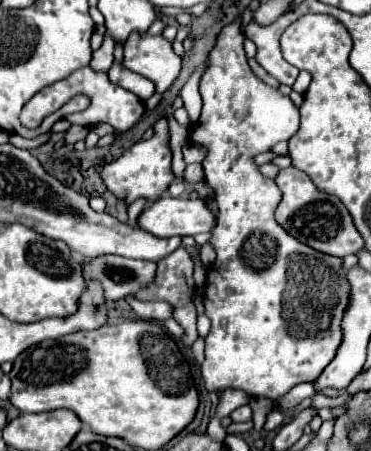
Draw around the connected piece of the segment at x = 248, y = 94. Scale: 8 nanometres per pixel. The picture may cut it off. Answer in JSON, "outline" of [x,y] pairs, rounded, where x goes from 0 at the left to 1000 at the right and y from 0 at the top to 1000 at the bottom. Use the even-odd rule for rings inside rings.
{"outline":[[[639,40],[633,49],[612,53],[590,80],[585,80],[585,93],[580,93],[580,106],[569,111],[563,120],[563,133],[558,133],[558,151],[542,169],[542,182],[536,182],[536,204],[542,204],[542,217],[547,217],[547,244],[542,244],[542,257],[536,266],[515,279],[509,288],[509,302],[515,302],[515,315],[526,319],[542,319],[542,324],[558,324],[558,350],[547,355],[547,377],[553,377],[553,404],[569,412],[569,421],[580,426],[580,452],[590,457],[590,483],[585,483],[585,501],[580,501],[580,514],[569,523],[569,541],[580,545],[580,559],[585,559],[585,576],[563,590],[563,603],[558,603],[558,625],[553,625],[553,696],[558,705],[569,710],[569,736],[563,745],[553,749],[553,803],[542,807],[542,834],[547,834],[547,847],[553,847],[553,860],[558,869],[596,869],[606,860],[639,860],[639,865],[655,865],[666,869],[671,878],[714,878],[714,882],[730,882],[730,887],[747,887],[757,878],[768,878],[790,856],[811,851],[811,847],[844,847],[865,825],[871,816],[898,798],[903,789],[903,776],[914,772],[914,758],[919,758],[919,701],[925,701],[925,687],[935,678],[935,652],[941,652],[941,634],[935,634],[935,616],[930,616],[930,599],[919,594],[919,572],[903,572],[903,568],[881,568],[881,563],[860,563],[854,554],[838,554],[833,545],[811,541],[806,532],[784,528],[747,492],[741,492],[741,461],[747,452],[757,448],[757,430],[752,430],[752,417],[741,412],[736,399],[714,395],[698,386],[693,377],[693,364],[682,359],[682,346],[698,341],[698,337],[714,337],[725,333],[730,324],[741,324],[747,315],[763,315],[763,310],[779,310],[801,288],[806,288],[806,239],[784,226],[779,213],[763,213],[752,208],[747,200],[736,200],[730,191],[709,186],[671,151],[666,142],[666,129],[660,129],[660,111],[655,111],[655,93],[660,93],[660,75],[650,71],[650,40]]]}

